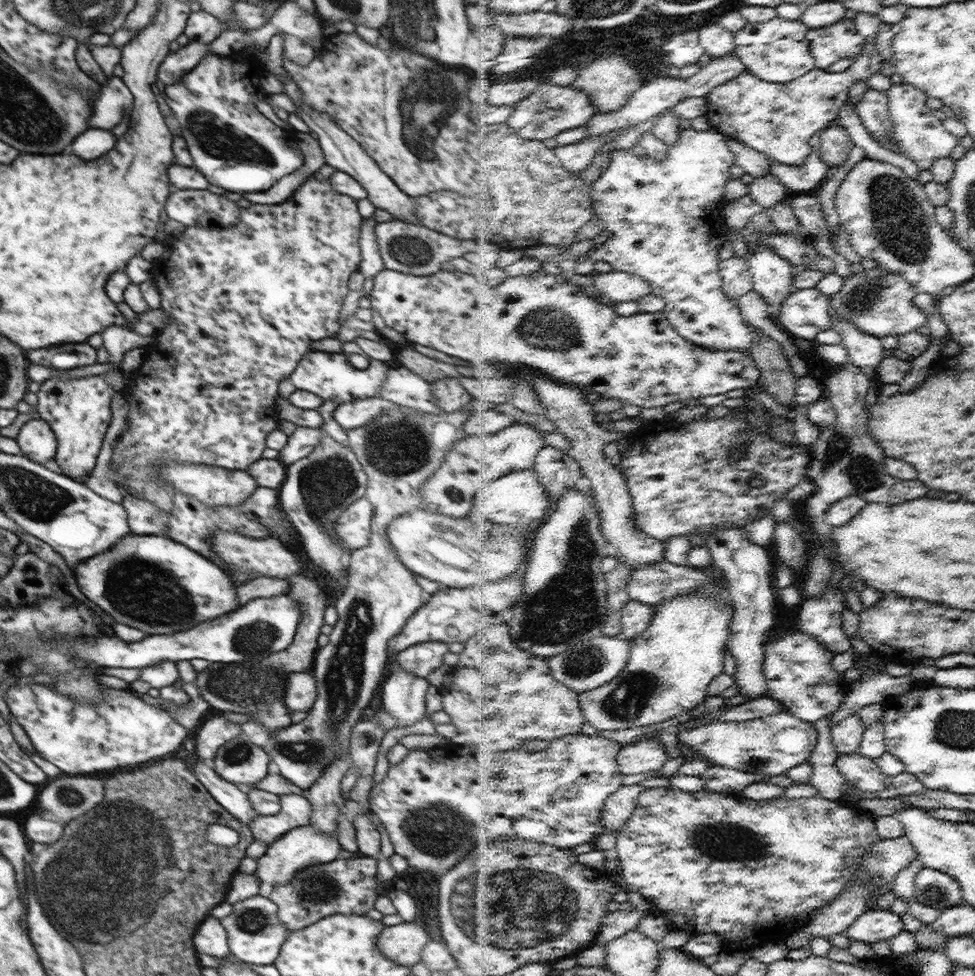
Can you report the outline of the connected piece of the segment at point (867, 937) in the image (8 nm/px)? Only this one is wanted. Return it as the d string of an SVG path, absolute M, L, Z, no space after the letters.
M889 908L866 912L849 929L849 936L854 941L863 941L870 945L882 940L892 940L907 931L903 917Z

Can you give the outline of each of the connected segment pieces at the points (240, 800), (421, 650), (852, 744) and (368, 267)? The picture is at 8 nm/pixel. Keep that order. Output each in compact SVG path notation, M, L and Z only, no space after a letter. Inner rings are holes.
M199 759L194 765L193 772L214 800L228 810L238 822L249 826L254 818L258 818L258 813L254 811L248 795L242 792L237 785L220 778L209 763Z
M438 640L420 642L393 655L392 661L404 671L426 679L436 667L442 665L444 654L453 648L450 644Z
M860 714L846 717L833 726L833 739L839 755L860 753L867 728Z
M373 217L364 219L361 227L361 234L359 244L361 248L361 263L358 271L360 271L365 278L374 278L378 272L384 270L385 264L378 252L378 240L376 240L375 226L378 224Z

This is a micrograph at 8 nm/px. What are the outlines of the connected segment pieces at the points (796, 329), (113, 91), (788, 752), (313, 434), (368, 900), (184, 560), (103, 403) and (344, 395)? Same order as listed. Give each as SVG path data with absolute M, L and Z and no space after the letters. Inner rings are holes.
M820 287L794 290L777 311L778 320L791 336L814 340L820 332L833 328L832 297L824 294Z
M109 78L101 86L100 98L94 102L90 129L111 130L122 122L126 109L132 109L134 98L121 78Z
M785 710L773 716L766 716L746 722L714 722L690 732L678 731L680 744L687 745L706 760L720 766L738 768L744 772L768 774L768 776L788 775L792 768L811 762L819 743L820 731L815 723L802 720Z
M302 426L288 438L288 444L279 451L282 464L292 465L298 460L309 456L317 444L323 440L322 429L308 429Z
M377 857L336 859L329 863L314 865L296 874L290 883L276 885L265 893L278 905L278 919L289 930L297 931L318 923L318 920L332 915L363 916L375 909L381 882L376 878Z
M164 535L124 536L103 554L74 568L82 594L116 622L146 634L174 634L234 612L238 606L237 580L214 562Z
M104 375L76 377L52 377L44 381L37 392L37 410L39 419L44 420L50 428L53 428L57 439L57 452L55 462L60 466L60 473L72 477L74 480L83 480L91 473L97 464L97 457L101 452L107 429L111 424L111 402L114 389L110 383L106 383Z
M312 350L306 353L296 365L294 372L289 376L290 381L298 390L303 390L320 396L322 400L334 400L336 404L346 404L352 400L376 397L382 390L382 384L386 382L386 376L394 363L385 363L381 360L369 359L366 369L357 369L350 361L347 354L330 353L326 351Z

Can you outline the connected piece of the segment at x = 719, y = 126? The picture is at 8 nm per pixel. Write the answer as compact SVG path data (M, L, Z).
M867 36L864 50L860 52L860 56L842 72L828 72L825 68L817 66L814 71L788 83L776 83L764 80L763 77L756 76L753 72L743 72L727 84L718 86L709 95L705 116L712 128L731 138L746 142L752 148L766 153L772 160L778 160L780 164L804 165L808 161L808 157L817 151L810 144L810 140L816 134L823 134L828 127L838 125L840 110L846 104L846 100L851 98L851 89L855 82L868 80L870 76L880 73L882 67L886 65L884 57L879 55L874 44L870 44L870 42L872 42L872 38L868 40Z

